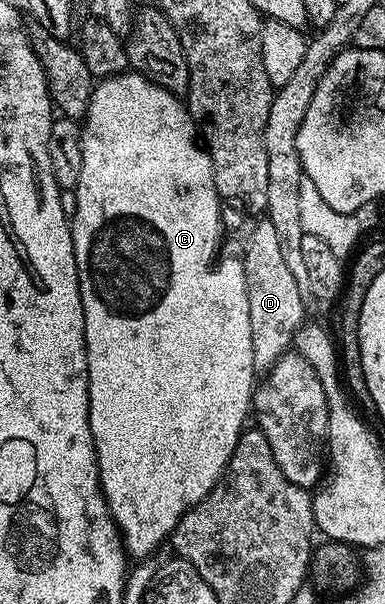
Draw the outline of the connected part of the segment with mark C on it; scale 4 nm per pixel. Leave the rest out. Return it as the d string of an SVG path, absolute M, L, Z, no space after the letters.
M137 73L103 78L94 88L81 129L84 161L80 161L80 181L73 190L76 195L76 213L70 219L70 232L76 253L80 297L84 305L90 428L102 494L106 497L110 515L118 532L122 534L122 545L127 556L131 560L141 561L153 555L173 536L184 513L188 513L197 503L204 501L204 497L208 497L210 490L218 483L218 478L226 471L228 461L238 444L238 437L247 426L246 415L248 419L256 386L252 325L248 321L248 289L242 266L229 267L222 263L219 267L214 267L218 246L224 240L224 207L218 197L210 152L200 142L199 128L191 117L187 104L179 96L165 91L160 85Z

